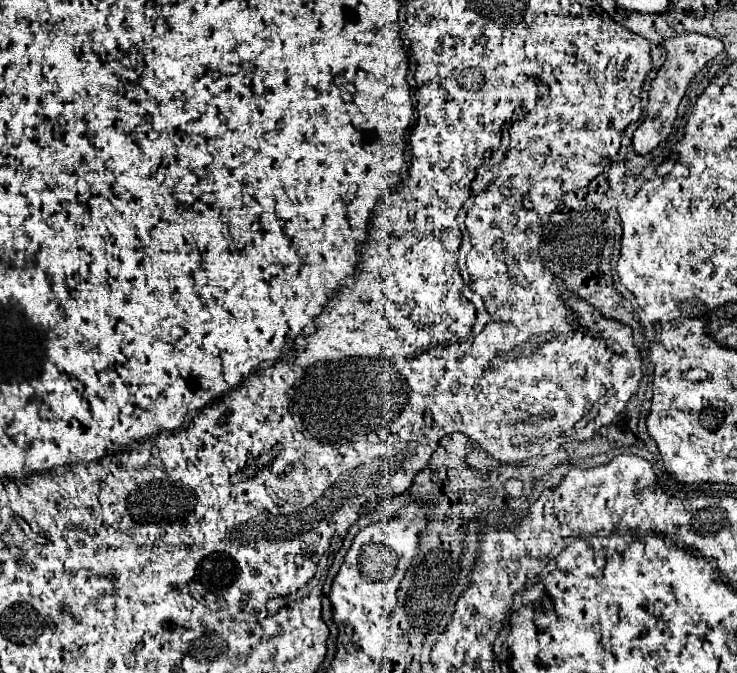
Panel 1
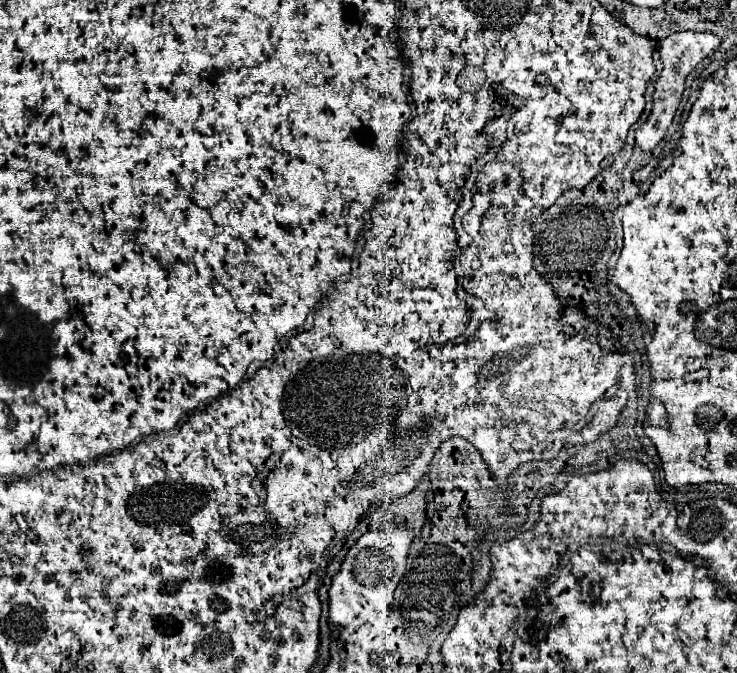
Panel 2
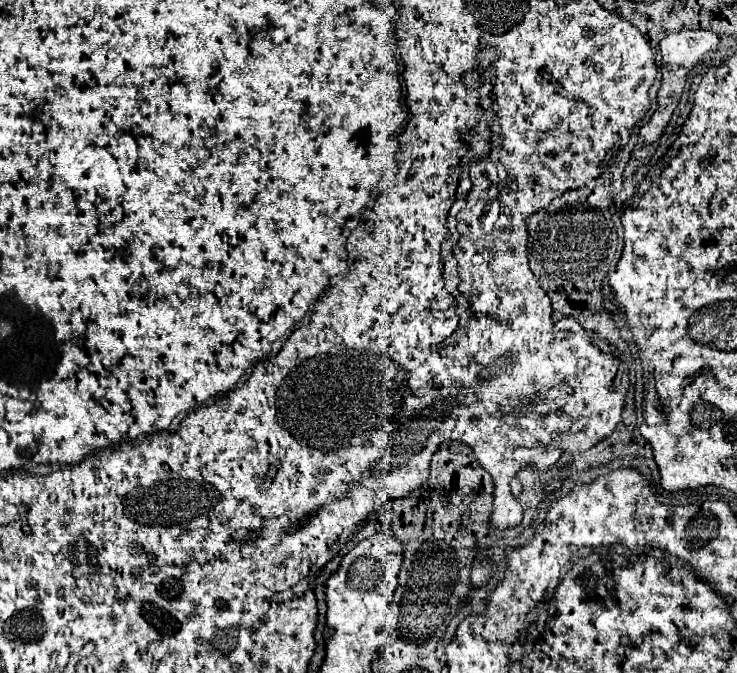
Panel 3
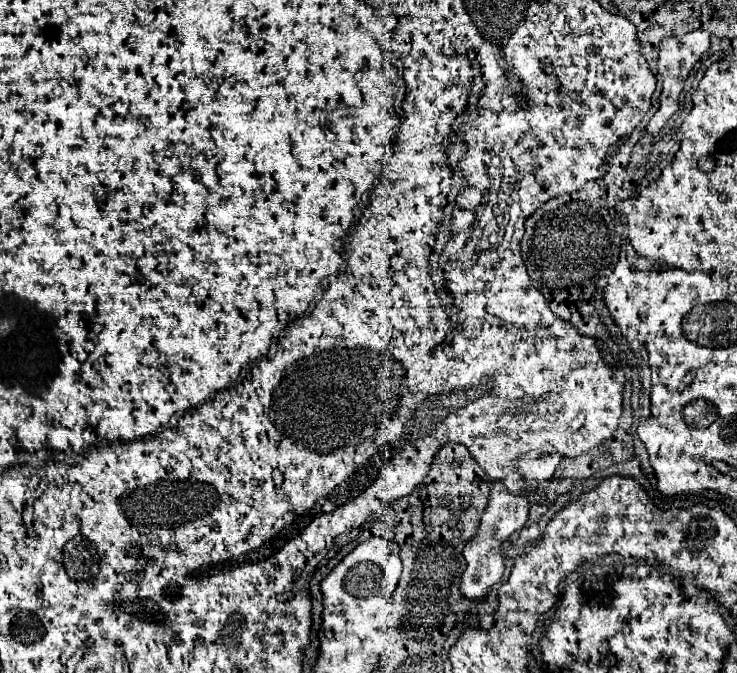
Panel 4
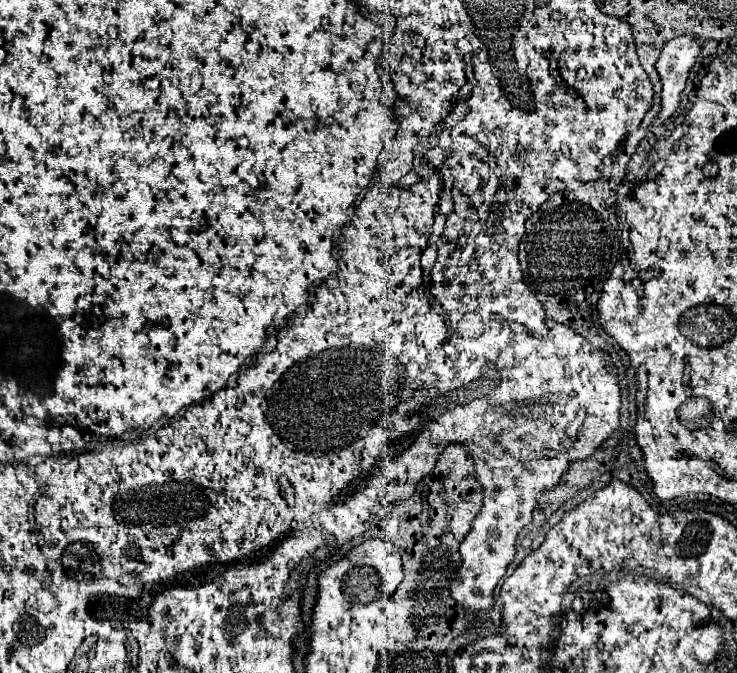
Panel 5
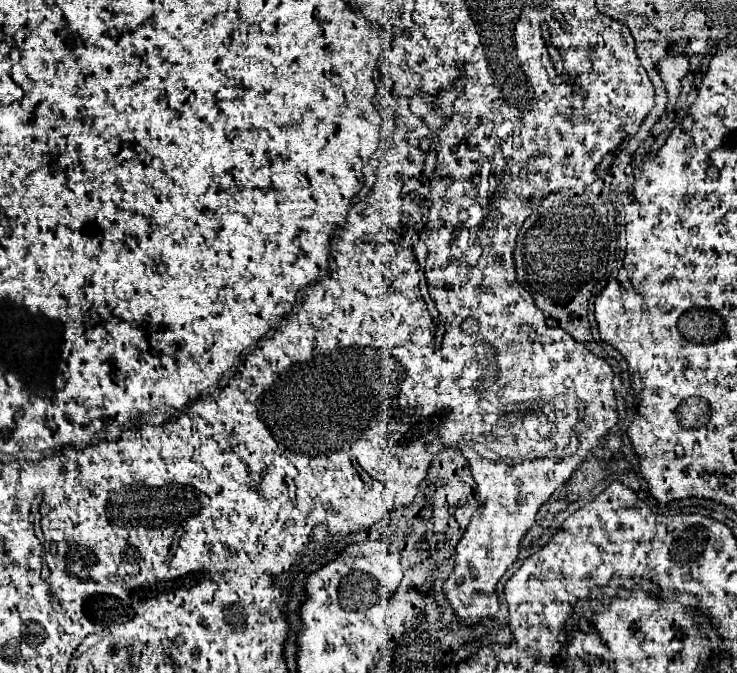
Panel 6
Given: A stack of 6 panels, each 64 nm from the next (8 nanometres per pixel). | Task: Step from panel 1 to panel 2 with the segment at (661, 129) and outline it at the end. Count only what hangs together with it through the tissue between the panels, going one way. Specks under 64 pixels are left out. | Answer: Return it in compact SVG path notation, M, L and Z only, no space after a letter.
M676 32L676 34L662 40L660 54L662 54L664 68L662 68L658 80L656 80L656 90L654 90L654 96L652 96L652 112L650 112L648 120L636 130L636 146L638 148L642 148L644 152L650 152L662 142L662 138L664 138L664 134L666 134L668 126L672 124L674 114L678 110L678 104L680 104L680 98L682 98L682 92L684 92L684 84L686 84L686 76L704 58L714 54L718 48L720 48L720 40L714 34L708 34L708 32Z

